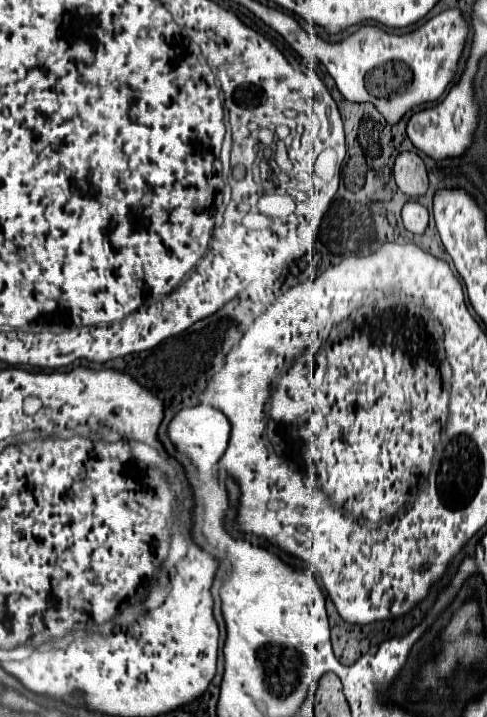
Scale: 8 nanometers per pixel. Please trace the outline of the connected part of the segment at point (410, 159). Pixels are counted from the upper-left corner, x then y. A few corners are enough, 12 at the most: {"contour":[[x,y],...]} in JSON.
{"contour":[[413,151],[397,155],[393,177],[409,197],[429,185],[425,163]]}

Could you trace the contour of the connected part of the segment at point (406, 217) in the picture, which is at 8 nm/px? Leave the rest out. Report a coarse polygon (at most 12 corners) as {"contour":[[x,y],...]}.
{"contour":[[417,201],[403,205],[405,229],[421,235],[429,223],[429,211]]}

